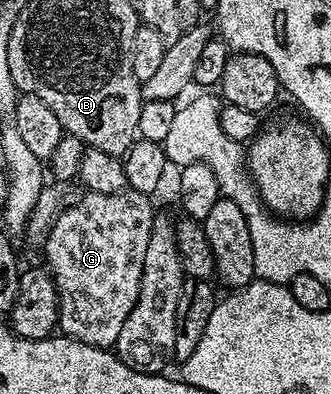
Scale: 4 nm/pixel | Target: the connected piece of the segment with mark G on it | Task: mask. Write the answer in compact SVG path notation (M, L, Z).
M127 188L117 194L81 193L76 203L65 205L52 227L48 237L43 239L46 269L56 285L56 295L60 301L58 330L65 338L85 342L88 346L115 347L118 332L126 324L126 316L134 308L140 291L142 260L146 260L146 244L150 244L152 231L153 199L147 194Z

